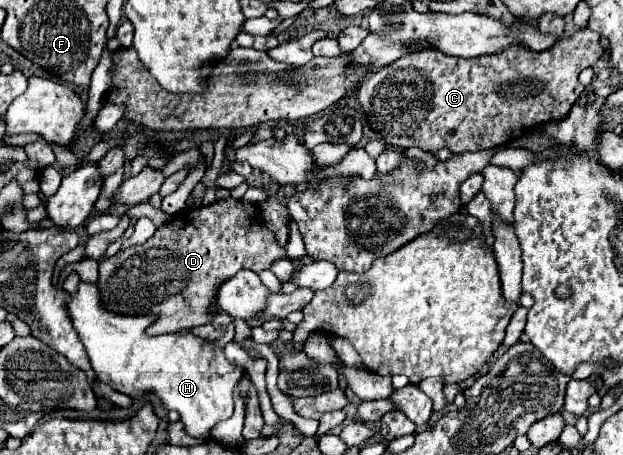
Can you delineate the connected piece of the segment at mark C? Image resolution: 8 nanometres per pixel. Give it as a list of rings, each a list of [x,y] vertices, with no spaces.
[[[578,30],[570,38],[560,38],[552,48],[544,52],[534,52],[520,44],[510,44],[510,48],[458,60],[434,50],[410,52],[396,62],[368,74],[366,82],[358,90],[358,102],[362,104],[370,128],[380,134],[380,138],[398,148],[422,148],[426,152],[438,152],[448,148],[450,152],[476,152],[482,148],[494,148],[520,138],[524,132],[544,124],[548,120],[562,120],[570,112],[572,104],[584,92],[578,80],[580,70],[596,64],[604,48],[598,44],[600,36],[592,30]]]

